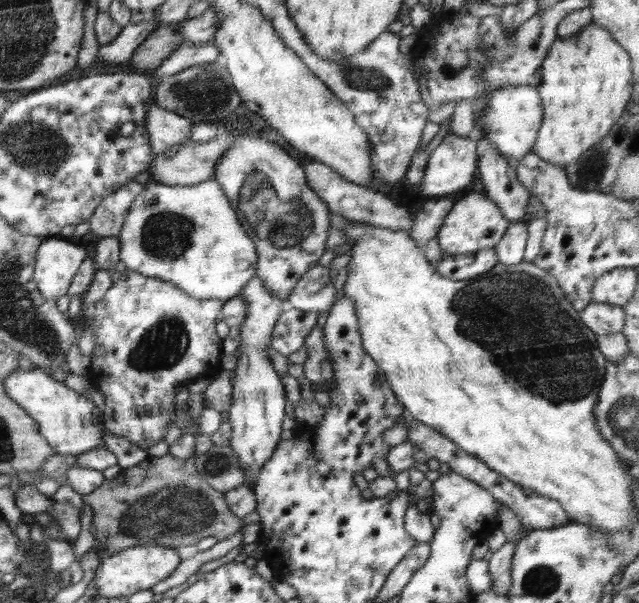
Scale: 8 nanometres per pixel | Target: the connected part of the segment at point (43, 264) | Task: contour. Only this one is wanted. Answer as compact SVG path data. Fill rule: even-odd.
M58 236L44 238L37 251L33 276L41 296L51 301L65 296L87 258L83 246Z

